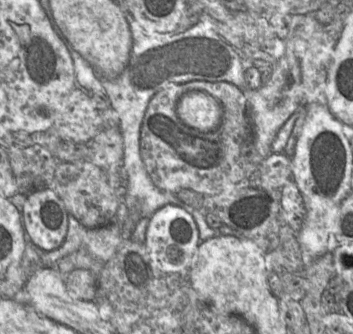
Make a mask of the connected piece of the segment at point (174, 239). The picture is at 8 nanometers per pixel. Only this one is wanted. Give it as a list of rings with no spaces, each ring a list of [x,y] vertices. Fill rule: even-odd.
[[[167,204],[149,219],[144,244],[152,262],[166,274],[189,271],[200,243],[199,229],[193,215],[179,206]]]

